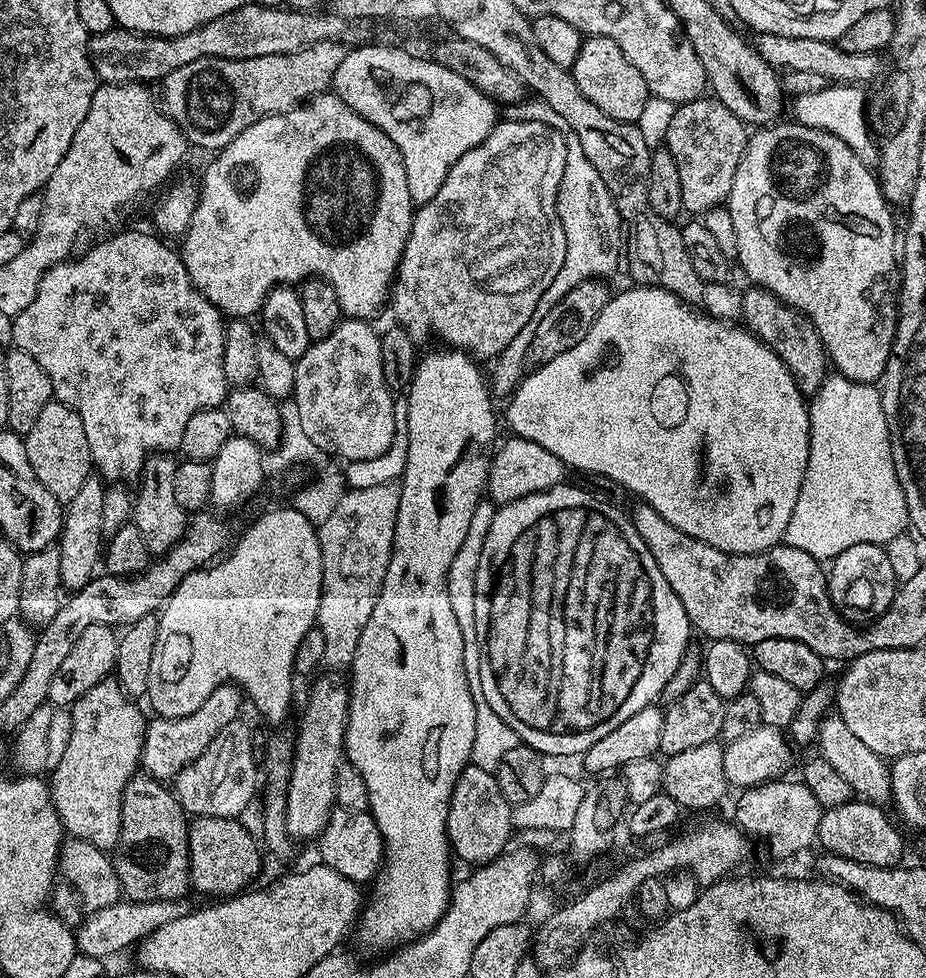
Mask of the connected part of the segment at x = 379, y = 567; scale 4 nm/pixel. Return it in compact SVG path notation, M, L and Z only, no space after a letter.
M395 483L369 486L365 489L349 487L331 512L330 518L318 528L322 550L322 598L316 623L326 638L324 664L332 670L344 670L358 650L362 626L366 626L390 562L396 511L400 489Z

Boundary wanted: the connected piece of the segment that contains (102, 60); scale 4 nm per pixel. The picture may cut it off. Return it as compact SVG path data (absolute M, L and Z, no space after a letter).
M245 2L238 10L230 10L230 14L222 14L214 18L214 22L206 22L198 26L198 30L190 30L190 34L177 36L150 36L147 32L131 32L122 27L106 30L106 34L89 36L88 57L96 72L97 81L106 84L147 84L152 80L163 82L174 70L187 66L190 62L198 62L198 58L226 58L227 60L245 60L246 58L262 58L270 54L292 54L310 46L314 42L340 40L343 37L346 21L343 16L331 10L313 10L297 12L288 6L267 8L258 2Z

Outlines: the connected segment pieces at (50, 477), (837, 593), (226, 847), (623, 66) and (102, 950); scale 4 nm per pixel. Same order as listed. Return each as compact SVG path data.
M59 402L47 404L42 414L34 422L28 435L24 437L26 458L34 466L36 480L54 494L54 498L66 502L78 494L82 482L93 475L94 461L90 454L90 442L86 442L86 429L82 427L82 418L70 406Z
M859 544L850 546L850 550L842 550L842 554L830 561L826 575L830 598L841 616L849 622L877 620L896 596L898 581L885 549L879 544Z
M201 816L199 818L193 819L191 821L190 827L188 829L188 845L190 846L190 878L192 879L192 888L195 891L205 892L206 895L212 896L208 898L231 898L247 889L249 885L253 883L252 879L260 872L260 848L261 845L258 843L256 845L256 840L254 837L248 833L248 828L236 818L214 818L213 816Z
M584 36L578 58L574 58L570 71L574 82L578 82L578 90L582 90L582 94L586 94L586 98L590 98L590 102L602 110L602 114L610 114L610 118L627 124L636 124L640 119L650 97L646 78L642 78L630 58L622 54L618 42L605 36Z
M127 898L120 903L110 906L106 910L98 910L83 917L83 923L75 929L76 947L85 956L93 956L104 960L123 948L131 949L139 945L154 930L166 926L166 922L174 922L178 918L187 916L190 905L187 899L183 900L159 900L158 902L138 902Z

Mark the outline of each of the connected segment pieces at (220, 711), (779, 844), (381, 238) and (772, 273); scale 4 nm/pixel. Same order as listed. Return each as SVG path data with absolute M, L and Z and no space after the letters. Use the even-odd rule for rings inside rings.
M223 684L213 690L210 698L206 698L206 702L202 702L202 706L194 710L194 714L173 720L149 719L144 733L144 749L140 755L143 771L161 782L171 781L179 776L189 764L193 764L198 754L202 754L202 750L206 750L206 746L210 746L210 742L214 742L214 738L218 738L218 734L222 734L225 726L241 719L240 707L243 704L246 704L246 697L240 685Z
M788 779L767 780L765 784L755 784L752 788L743 789L739 793L740 801L736 804L736 817L734 817L736 827L742 829L749 837L761 836L768 843L769 852L780 860L786 859L787 856L796 856L799 852L806 851L811 844L817 843L816 831L820 825L820 819L824 817L825 813L818 798L814 798L814 794L810 794L810 790L803 782L799 779Z
M321 94L304 101L297 108L291 108L289 112L279 112L246 126L246 130L242 130L242 134L238 134L238 138L234 138L230 146L221 148L214 158L209 160L212 161L204 172L204 181L199 181L198 184L200 197L196 203L194 218L182 237L182 259L194 286L214 307L219 308L228 318L252 318L255 312L257 315L263 309L264 299L272 288L296 286L309 278L315 278L324 280L334 288L341 313L345 317L375 321L375 316L389 303L396 272L400 269L400 259L410 238L414 215L402 154L386 133L378 130L378 126L366 122L366 118L350 110L350 106L346 106L346 102L342 102L334 94Z
M777 122L767 126L760 126L748 137L748 145L742 154L742 162L738 162L738 174L734 174L734 186L730 188L726 205L730 219L734 221L734 230L738 237L738 254L736 260L740 268L749 276L751 283L758 288L770 290L782 302L792 308L797 308L802 315L810 318L818 330L824 343L824 350L828 353L831 367L837 373L854 382L875 385L881 379L890 362L890 354L896 337L896 322L900 319L900 282L901 269L898 267L898 228L892 221L893 209L888 197L880 189L877 173L869 165L858 158L842 138L834 138L834 134L823 132L817 128L808 128L805 124L795 122Z

